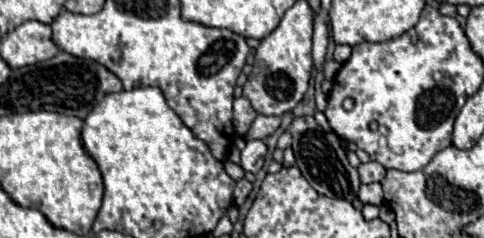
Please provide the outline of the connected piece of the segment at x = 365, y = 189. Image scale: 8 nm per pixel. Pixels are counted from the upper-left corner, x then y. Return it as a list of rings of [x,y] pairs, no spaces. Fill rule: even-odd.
[[[362,184],[358,190],[358,198],[364,204],[382,204],[382,186],[380,184]]]

